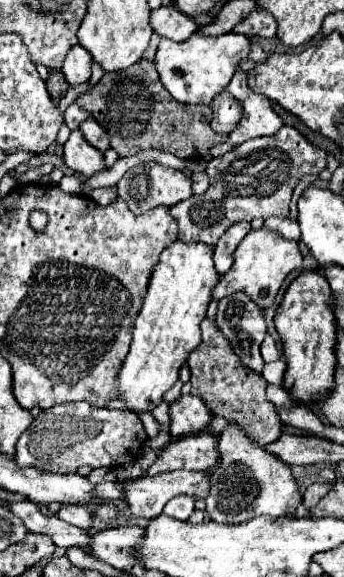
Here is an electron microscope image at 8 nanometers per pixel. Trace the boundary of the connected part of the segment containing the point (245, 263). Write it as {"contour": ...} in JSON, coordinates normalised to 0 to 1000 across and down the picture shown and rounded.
{"contour":[[[762,392],[756,399],[727,399],[709,416],[692,423],[686,437],[680,437],[680,458],[669,464],[669,471],[640,478],[640,489],[628,492],[616,513],[628,520],[692,506],[692,503],[715,503],[715,510],[756,530],[756,534],[779,534],[802,513],[802,506],[814,503],[826,482],[878,461],[878,440],[866,433],[866,419],[860,416],[837,416],[820,412],[808,402]]]}

